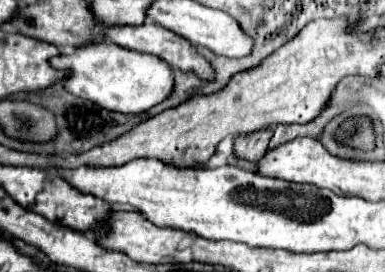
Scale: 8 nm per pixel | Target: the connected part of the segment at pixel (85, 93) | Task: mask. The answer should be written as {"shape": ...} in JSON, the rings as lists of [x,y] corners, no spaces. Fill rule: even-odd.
{"shape":[[[107,41],[107,45],[85,45],[83,49],[75,49],[73,55],[51,59],[51,65],[55,69],[73,71],[71,77],[63,81],[69,93],[117,113],[145,113],[163,103],[173,93],[175,85],[173,67],[163,59],[123,49],[111,41]]]}

